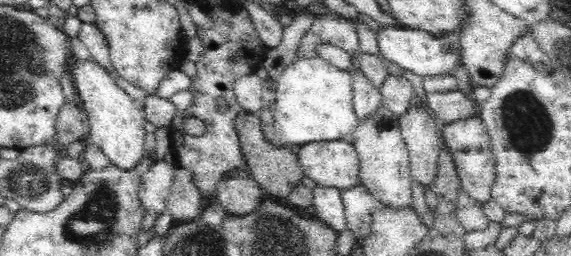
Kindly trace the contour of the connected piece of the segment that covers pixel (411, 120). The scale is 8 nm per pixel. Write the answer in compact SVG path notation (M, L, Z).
M409 107L409 111L403 117L399 118L401 135L408 149L411 179L413 182L418 183L424 191L428 190L428 188L431 189L438 178L437 168L439 165L440 142L438 141L437 129L433 117L422 107Z

